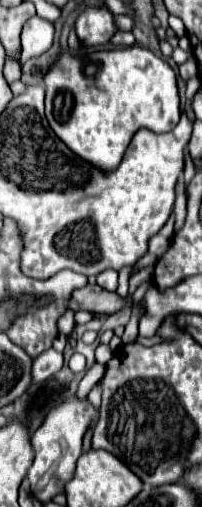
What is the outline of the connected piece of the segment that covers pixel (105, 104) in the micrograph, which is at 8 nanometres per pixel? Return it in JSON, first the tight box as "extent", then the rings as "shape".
{"extent":[43,47,179,171],"shape":[[[143,47],[93,51],[87,57],[61,53],[43,75],[45,115],[55,135],[81,159],[103,171],[119,165],[131,137],[141,127],[167,133],[179,123],[175,69]]]}

